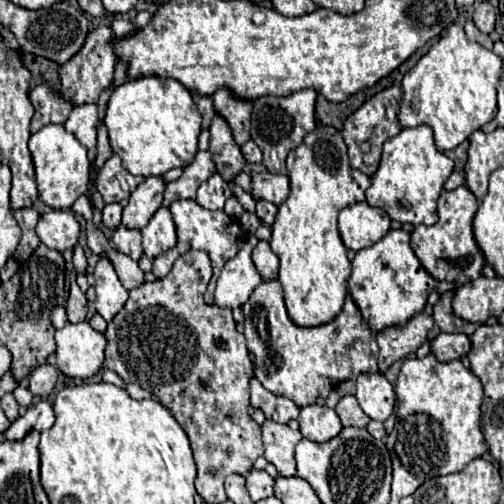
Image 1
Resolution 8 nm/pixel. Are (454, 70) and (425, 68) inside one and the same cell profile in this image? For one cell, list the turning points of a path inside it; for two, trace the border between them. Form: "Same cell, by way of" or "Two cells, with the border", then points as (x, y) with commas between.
Same cell, by way of (438, 64)

